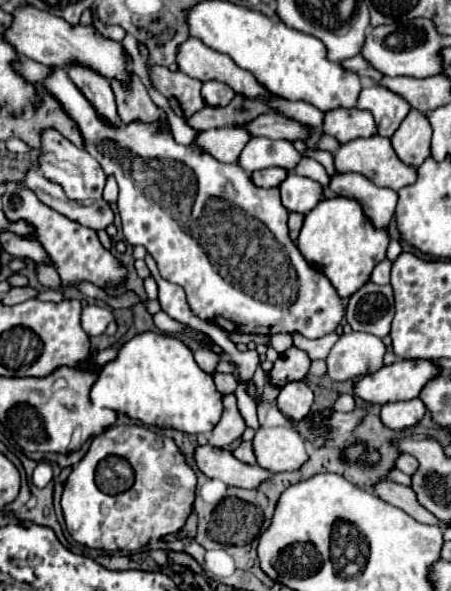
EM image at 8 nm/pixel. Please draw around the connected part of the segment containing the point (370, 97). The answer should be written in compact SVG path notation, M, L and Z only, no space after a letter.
M379 84L361 90L357 108L369 110L373 114L379 136L393 136L393 132L399 128L399 124L411 110L407 100Z

